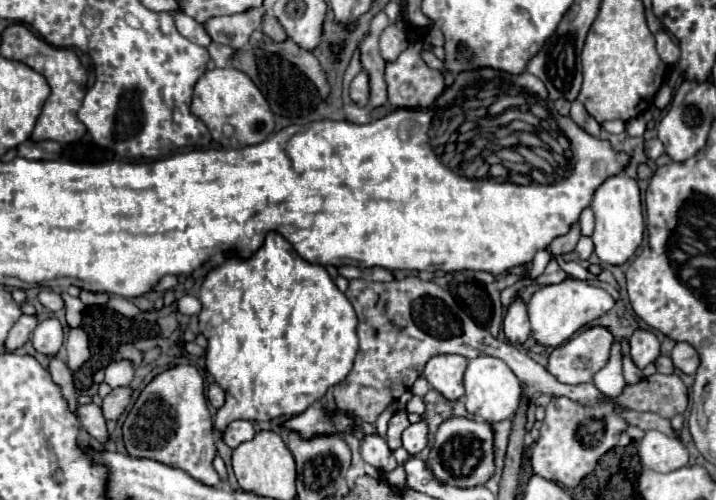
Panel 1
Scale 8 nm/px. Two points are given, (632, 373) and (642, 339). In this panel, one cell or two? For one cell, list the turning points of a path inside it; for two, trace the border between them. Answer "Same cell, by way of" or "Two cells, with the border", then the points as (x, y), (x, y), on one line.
Two cells, with the border (629, 354), (632, 356), (634, 363), (642, 370)

